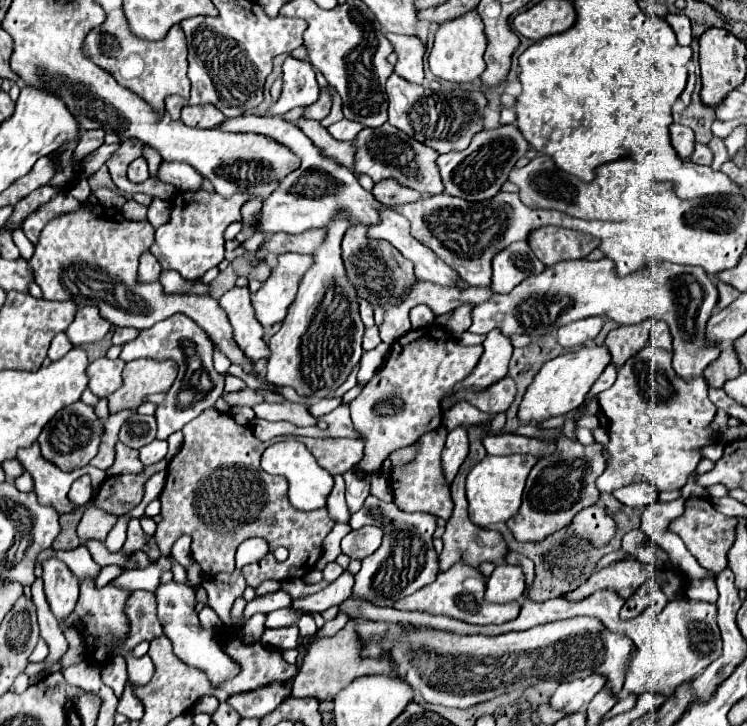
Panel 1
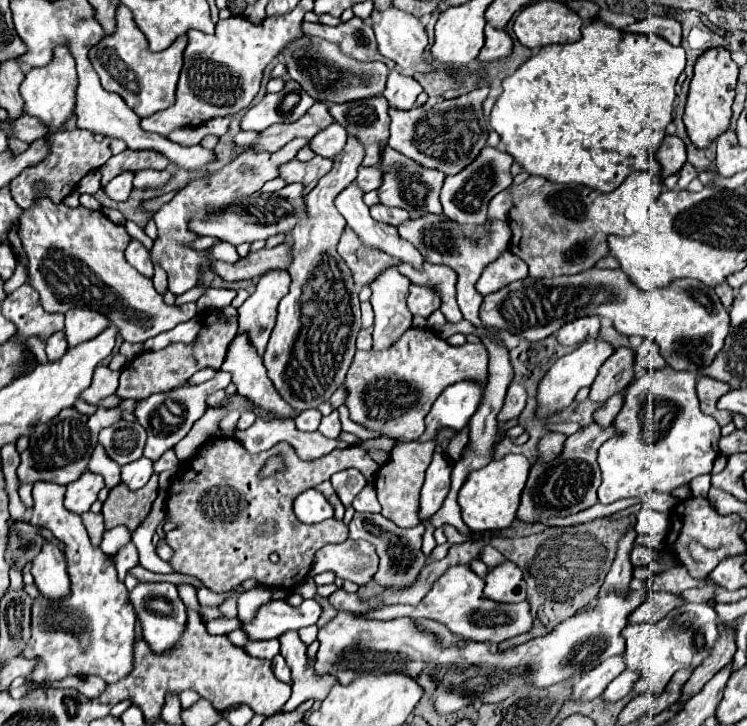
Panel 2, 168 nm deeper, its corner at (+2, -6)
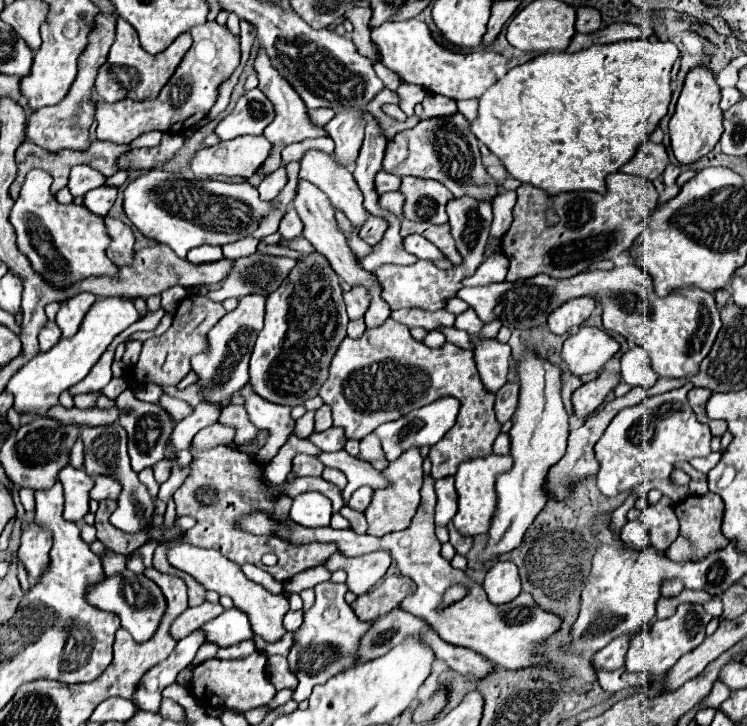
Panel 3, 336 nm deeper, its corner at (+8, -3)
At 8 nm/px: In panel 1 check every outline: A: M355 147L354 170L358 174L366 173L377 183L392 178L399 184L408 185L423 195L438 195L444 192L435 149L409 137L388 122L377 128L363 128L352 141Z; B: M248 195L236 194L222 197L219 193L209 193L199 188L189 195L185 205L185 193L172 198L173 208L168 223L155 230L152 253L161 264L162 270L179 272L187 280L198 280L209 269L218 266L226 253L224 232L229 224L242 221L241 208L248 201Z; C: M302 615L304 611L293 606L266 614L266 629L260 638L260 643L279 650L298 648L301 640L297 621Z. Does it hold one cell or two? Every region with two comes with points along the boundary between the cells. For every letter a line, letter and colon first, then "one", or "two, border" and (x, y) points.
A: one
B: one
C: two, border (296, 624), (281, 626), (266, 628)

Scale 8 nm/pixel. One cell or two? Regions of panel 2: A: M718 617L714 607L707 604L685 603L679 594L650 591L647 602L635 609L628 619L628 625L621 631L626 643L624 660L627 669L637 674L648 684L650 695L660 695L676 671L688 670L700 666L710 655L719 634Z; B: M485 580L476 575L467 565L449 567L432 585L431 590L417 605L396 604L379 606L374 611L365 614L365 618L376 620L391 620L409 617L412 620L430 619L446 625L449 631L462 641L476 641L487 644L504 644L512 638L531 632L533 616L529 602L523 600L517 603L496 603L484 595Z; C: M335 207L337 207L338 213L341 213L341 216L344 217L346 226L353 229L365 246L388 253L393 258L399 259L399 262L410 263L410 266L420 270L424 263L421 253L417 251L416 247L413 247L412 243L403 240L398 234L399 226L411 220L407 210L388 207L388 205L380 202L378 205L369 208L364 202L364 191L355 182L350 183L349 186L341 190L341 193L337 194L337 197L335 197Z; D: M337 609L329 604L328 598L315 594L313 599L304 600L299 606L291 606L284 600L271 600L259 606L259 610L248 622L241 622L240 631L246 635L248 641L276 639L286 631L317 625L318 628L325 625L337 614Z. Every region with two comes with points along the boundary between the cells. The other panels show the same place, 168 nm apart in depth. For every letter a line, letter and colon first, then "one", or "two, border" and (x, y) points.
A: two, border (685, 603), (673, 608), (655, 622), (641, 621), (628, 624)
B: one
C: two, border (370, 208), (369, 213), (374, 218), (397, 228)
D: two, border (314, 597), (314, 600), (321, 609), (316, 624)

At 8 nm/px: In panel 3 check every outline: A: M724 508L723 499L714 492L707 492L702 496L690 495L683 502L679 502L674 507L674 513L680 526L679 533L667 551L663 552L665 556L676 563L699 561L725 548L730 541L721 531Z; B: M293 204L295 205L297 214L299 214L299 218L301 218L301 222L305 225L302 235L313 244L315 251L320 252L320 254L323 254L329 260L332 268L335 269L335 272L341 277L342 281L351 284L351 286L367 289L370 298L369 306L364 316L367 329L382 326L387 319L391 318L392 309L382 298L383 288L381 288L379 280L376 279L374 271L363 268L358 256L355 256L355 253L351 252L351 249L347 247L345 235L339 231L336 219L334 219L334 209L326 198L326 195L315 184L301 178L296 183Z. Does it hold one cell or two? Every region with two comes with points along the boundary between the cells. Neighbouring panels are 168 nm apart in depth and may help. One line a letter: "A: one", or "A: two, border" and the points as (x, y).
A: one
B: one

